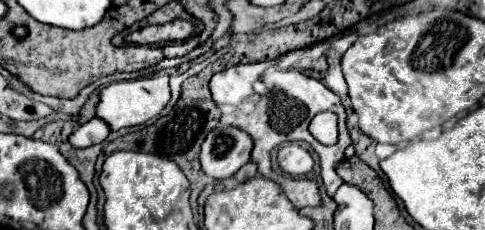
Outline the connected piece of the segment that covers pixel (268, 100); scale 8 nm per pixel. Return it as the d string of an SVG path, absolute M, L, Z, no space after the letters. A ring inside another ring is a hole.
M296 69L270 71L266 75L266 93L260 95L260 99L256 101L256 109L252 113L244 113L240 109L224 113L218 121L218 127L238 127L238 129L246 131L254 141L252 163L256 163L256 165L270 157L270 151L274 149L274 145L280 145L284 141L304 141L320 155L322 181L324 181L324 189L328 193L328 197L332 197L336 193L336 189L342 185L342 179L336 175L336 167L344 161L344 149L352 143L350 135L346 131L346 111L344 111L338 95L332 93L322 81L318 81L314 77L308 77ZM322 111L332 111L338 115L338 143L336 145L322 145L308 131L312 117Z

